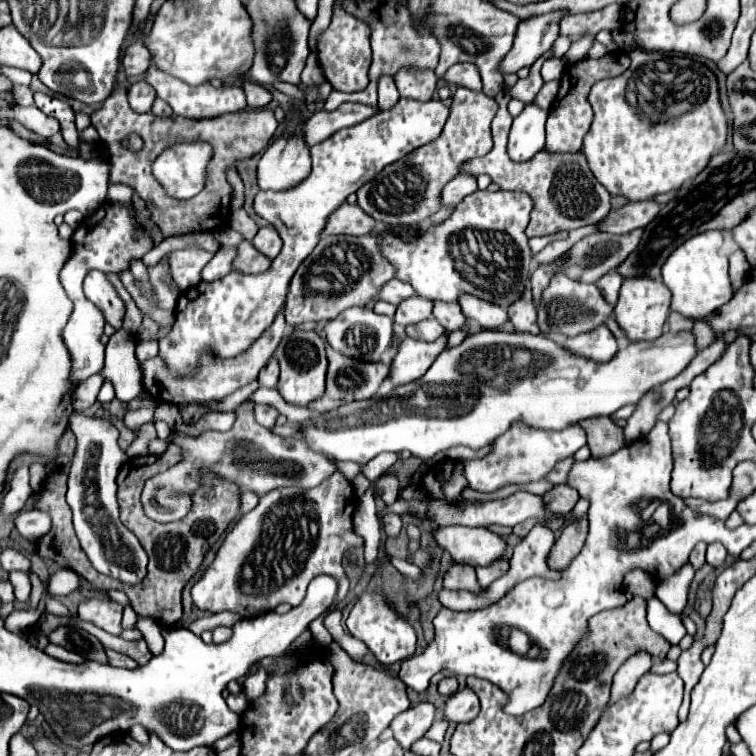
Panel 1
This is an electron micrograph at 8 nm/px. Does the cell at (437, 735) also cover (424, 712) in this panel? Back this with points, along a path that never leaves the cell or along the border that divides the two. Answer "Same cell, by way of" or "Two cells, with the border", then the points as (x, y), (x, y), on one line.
Two cells, with the border (425, 736), (425, 733), (427, 733), (427, 731), (431, 728), (431, 725), (434, 723), (437, 707)

